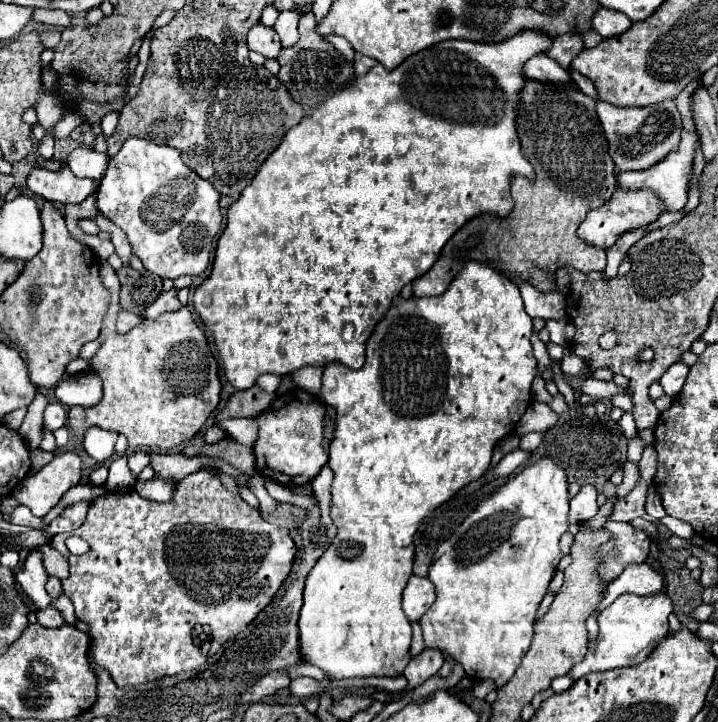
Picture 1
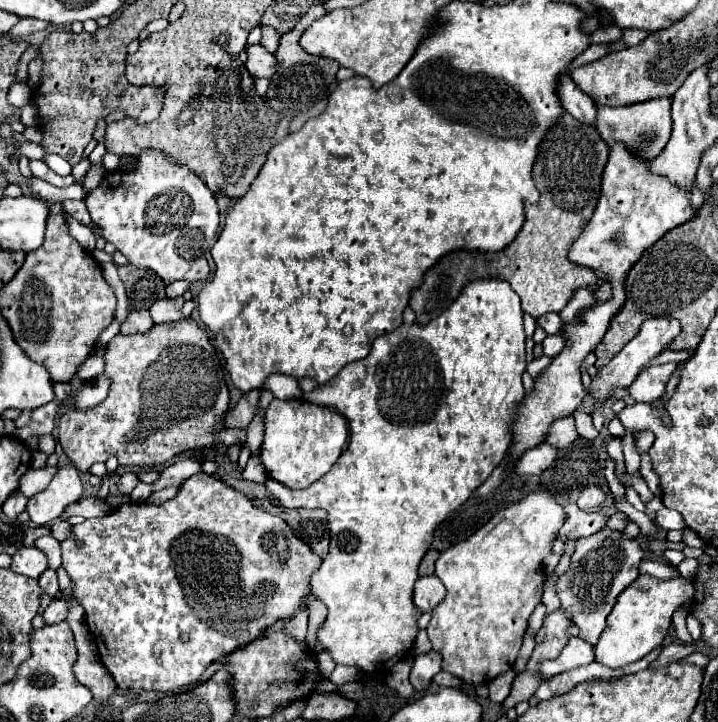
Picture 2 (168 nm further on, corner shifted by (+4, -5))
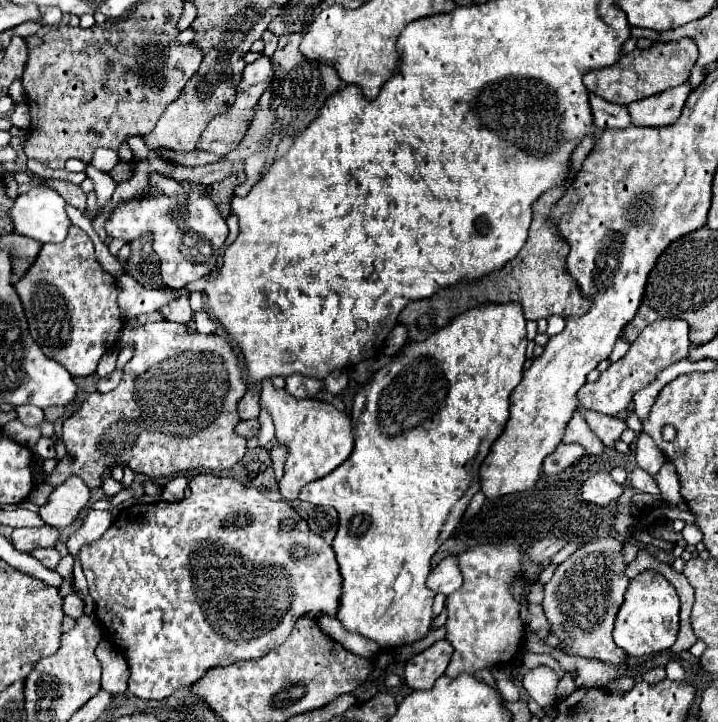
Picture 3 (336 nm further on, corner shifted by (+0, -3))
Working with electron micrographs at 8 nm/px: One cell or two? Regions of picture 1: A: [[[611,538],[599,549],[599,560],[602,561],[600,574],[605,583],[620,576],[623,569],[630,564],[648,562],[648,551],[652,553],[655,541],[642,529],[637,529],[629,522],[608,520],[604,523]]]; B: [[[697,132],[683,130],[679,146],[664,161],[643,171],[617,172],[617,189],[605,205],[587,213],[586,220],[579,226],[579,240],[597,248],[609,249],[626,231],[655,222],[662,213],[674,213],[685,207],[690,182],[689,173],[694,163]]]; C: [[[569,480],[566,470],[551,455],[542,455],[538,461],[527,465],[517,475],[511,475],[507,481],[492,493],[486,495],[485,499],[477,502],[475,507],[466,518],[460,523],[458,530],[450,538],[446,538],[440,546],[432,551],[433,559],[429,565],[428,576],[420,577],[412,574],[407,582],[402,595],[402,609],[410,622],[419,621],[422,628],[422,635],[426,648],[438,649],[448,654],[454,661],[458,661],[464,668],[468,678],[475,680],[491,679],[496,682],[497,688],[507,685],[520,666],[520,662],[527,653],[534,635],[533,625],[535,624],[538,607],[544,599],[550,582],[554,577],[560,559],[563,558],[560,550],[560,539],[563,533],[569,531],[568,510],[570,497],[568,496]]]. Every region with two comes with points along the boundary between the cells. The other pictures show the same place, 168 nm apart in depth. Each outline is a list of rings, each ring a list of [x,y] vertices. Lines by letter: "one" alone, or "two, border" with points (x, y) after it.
A: one
B: two, border (617, 188), (622, 188), (626, 191), (648, 189), (660, 202), (663, 212)
C: two, border (428, 576), (427, 578), (434, 588), (435, 598), (419, 621)

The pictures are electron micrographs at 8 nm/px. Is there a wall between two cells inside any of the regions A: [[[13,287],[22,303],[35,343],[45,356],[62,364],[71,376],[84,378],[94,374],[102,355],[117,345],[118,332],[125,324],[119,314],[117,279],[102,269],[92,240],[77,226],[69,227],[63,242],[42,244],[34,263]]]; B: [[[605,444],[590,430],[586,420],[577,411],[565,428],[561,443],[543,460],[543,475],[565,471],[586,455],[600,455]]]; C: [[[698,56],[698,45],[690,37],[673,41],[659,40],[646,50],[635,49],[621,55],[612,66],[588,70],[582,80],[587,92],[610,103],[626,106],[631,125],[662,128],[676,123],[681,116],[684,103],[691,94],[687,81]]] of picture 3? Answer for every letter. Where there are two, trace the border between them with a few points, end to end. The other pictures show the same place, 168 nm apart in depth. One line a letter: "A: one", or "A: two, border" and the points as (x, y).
A: one
B: two, border (561, 443), (578, 443), (585, 449), (587, 454)
C: two, border (686, 82), (684, 81), (647, 97), (636, 99), (626, 106)

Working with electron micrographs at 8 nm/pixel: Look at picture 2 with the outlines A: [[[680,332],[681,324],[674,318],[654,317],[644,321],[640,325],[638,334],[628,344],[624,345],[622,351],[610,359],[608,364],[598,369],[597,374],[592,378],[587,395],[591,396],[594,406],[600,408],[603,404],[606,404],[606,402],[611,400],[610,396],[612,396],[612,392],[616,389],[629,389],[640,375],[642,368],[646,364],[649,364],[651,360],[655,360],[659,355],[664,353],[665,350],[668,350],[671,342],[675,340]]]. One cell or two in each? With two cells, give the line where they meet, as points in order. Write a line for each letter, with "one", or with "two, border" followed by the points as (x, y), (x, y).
A: one

